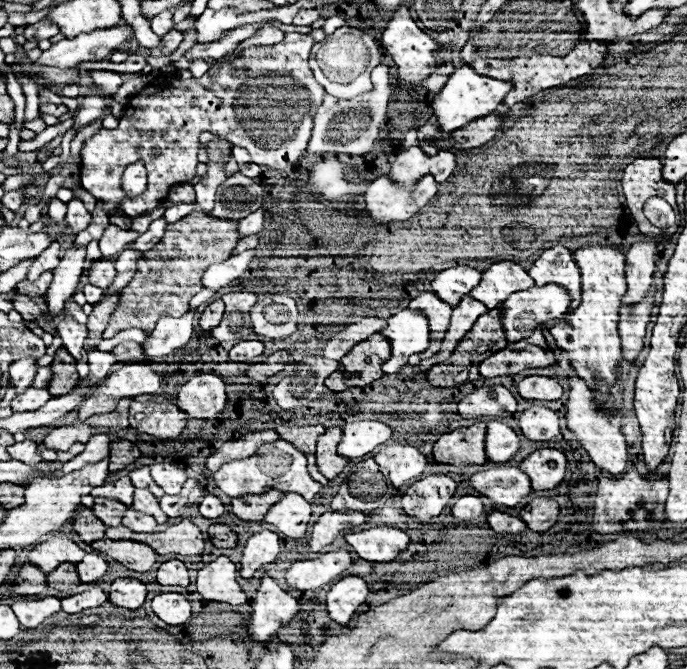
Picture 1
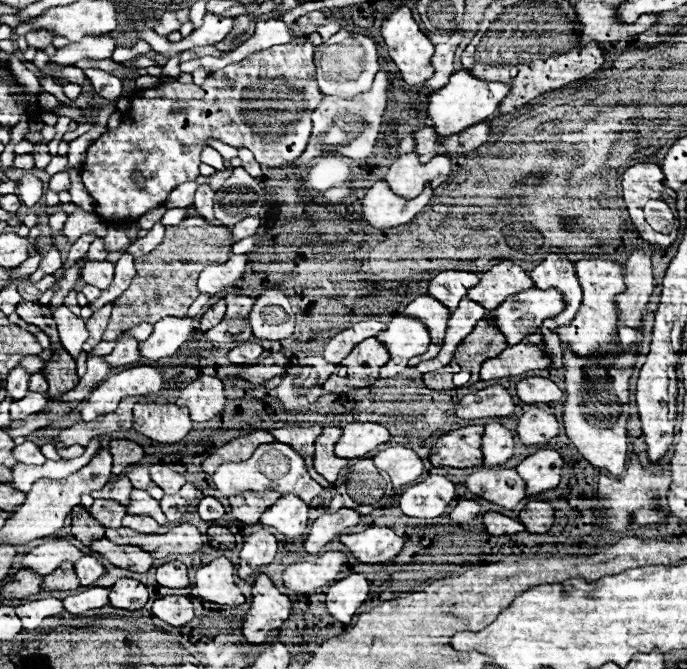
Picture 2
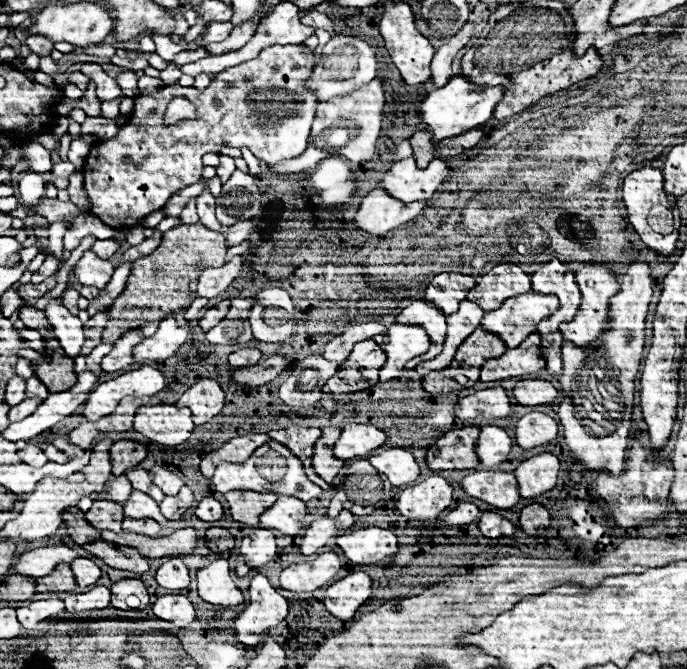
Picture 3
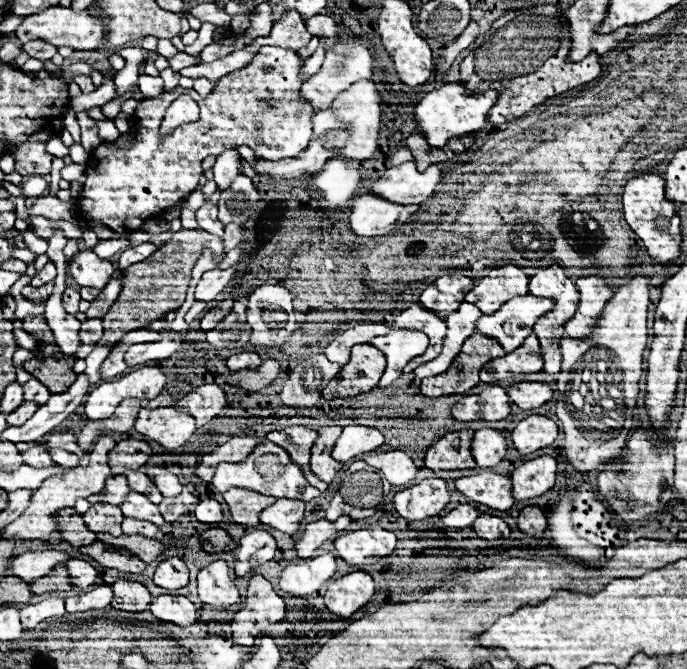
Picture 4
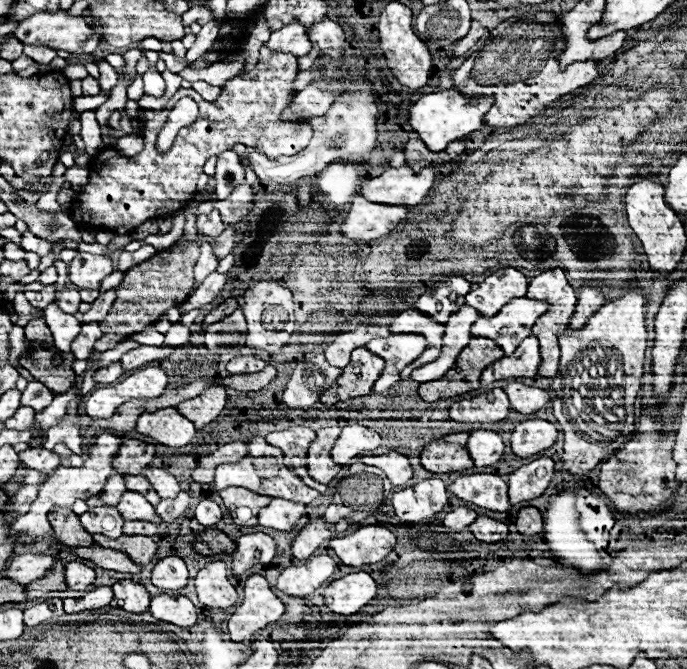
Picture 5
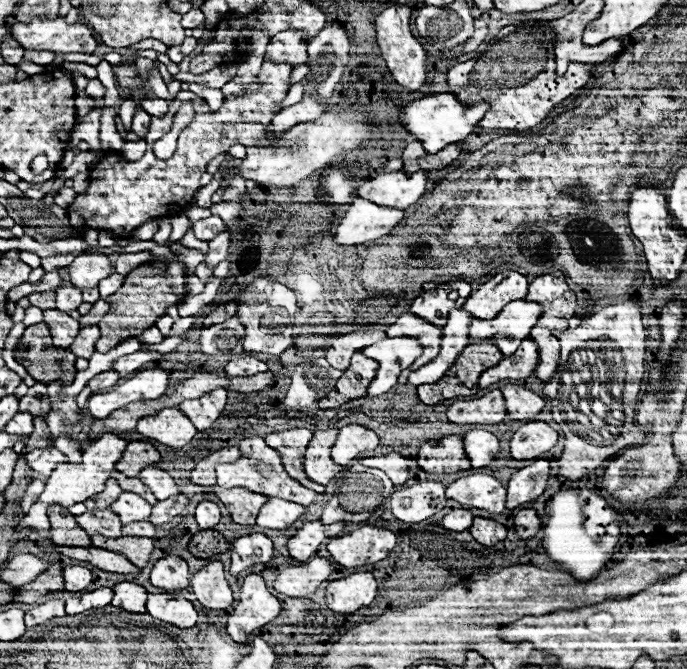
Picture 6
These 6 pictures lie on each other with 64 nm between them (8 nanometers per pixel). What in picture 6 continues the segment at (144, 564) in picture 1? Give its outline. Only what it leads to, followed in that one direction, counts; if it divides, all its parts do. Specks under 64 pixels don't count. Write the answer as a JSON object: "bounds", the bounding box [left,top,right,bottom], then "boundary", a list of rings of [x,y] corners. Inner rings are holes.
{"bounds":[56,546,140,574],"boundary":[[[56,546],[56,552],[74,558],[74,560],[84,560],[90,562],[92,566],[104,570],[104,572],[114,572],[114,574],[136,574],[140,572],[134,564],[130,564],[122,554],[114,554],[110,550],[100,550],[100,548],[72,548],[72,546]]]}

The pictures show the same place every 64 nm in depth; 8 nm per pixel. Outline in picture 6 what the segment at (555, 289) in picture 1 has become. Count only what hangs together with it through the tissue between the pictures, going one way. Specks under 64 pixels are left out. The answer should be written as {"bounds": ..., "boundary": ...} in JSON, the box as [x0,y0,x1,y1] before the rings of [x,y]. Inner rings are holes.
{"bounds":[468,300,542,356],"boundary":[[[512,300],[506,308],[492,320],[472,320],[468,326],[470,344],[480,340],[490,340],[500,348],[504,356],[510,356],[518,350],[520,342],[530,336],[530,330],[536,326],[542,306],[526,300]]]}

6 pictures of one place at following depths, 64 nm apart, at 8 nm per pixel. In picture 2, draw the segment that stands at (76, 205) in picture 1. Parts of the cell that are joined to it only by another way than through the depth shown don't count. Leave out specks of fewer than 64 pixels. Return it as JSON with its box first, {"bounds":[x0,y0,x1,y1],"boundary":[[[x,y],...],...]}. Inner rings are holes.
{"bounds":[64,208,108,244],"boundary":[[[76,208],[66,220],[64,236],[70,244],[74,244],[80,236],[95,233],[97,237],[103,238],[107,234],[108,226],[100,222],[101,219],[94,212],[85,212],[82,208]]]}

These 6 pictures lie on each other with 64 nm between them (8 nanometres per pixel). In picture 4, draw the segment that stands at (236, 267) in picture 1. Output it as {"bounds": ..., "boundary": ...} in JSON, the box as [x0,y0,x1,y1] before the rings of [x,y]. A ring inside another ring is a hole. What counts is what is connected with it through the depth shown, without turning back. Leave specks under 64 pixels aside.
{"bounds":[194,266,236,302],"boundary":[[[236,266],[228,268],[228,270],[220,270],[220,268],[214,268],[214,270],[208,270],[204,272],[202,280],[198,282],[196,286],[196,292],[194,292],[194,298],[198,302],[212,302],[216,300],[216,296],[228,286],[228,282],[232,280],[236,272]]]}

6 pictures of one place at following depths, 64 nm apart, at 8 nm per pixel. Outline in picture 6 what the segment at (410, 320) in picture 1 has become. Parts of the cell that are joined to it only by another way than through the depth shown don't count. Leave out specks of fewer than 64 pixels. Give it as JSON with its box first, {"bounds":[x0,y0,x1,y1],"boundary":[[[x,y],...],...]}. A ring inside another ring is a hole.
{"bounds":[364,338,422,396],"boundary":[[[384,338],[378,344],[364,348],[364,356],[372,358],[378,362],[376,378],[368,386],[368,396],[382,396],[386,394],[398,380],[400,372],[406,370],[420,354],[422,346],[418,344],[416,338]]]}

